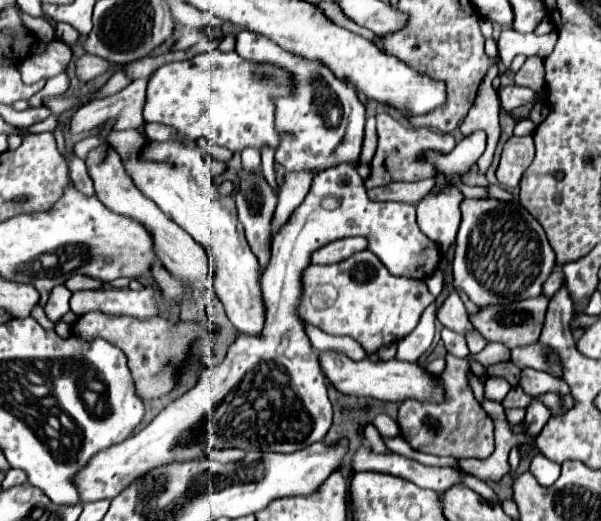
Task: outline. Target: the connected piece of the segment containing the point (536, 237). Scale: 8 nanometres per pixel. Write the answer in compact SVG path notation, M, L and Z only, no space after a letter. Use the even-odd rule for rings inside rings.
M464 199L460 209L462 223L460 237L456 237L458 247L454 257L454 287L462 289L478 307L506 305L538 297L542 293L544 281L550 277L556 265L556 255L542 225L520 203L504 203L500 199Z

